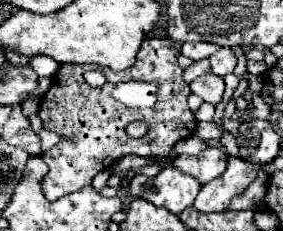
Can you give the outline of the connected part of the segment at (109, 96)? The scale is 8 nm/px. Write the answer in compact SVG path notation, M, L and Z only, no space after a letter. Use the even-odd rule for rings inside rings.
M146 38L134 66L122 72L104 68L108 82L102 88L86 84L82 76L84 66L60 66L52 78L52 88L42 96L38 110L42 126L60 134L60 142L42 156L50 170L40 186L50 202L90 186L98 172L110 170L114 162L126 154L166 156L178 140L194 134L196 118L186 104L190 86L182 80L182 68L176 60L180 46L180 42L168 38ZM136 120L148 124L148 134L142 138L126 134L126 126Z

